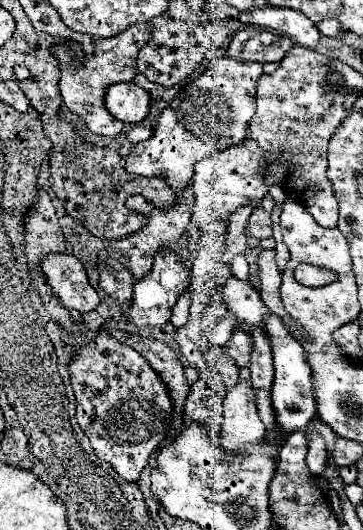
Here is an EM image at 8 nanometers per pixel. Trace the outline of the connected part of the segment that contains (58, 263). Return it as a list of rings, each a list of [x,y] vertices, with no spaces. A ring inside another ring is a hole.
[[[45,253],[39,259],[39,269],[63,307],[87,313],[99,305],[99,295],[89,285],[79,257],[69,253]]]

